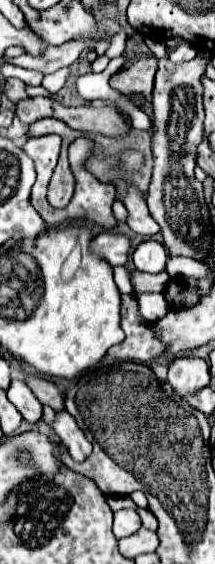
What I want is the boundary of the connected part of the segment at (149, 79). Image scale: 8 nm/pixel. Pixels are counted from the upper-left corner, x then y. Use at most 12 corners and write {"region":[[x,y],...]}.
{"region":[[141,57],[111,76],[133,106],[151,100],[157,60]]}

